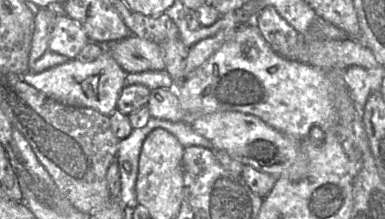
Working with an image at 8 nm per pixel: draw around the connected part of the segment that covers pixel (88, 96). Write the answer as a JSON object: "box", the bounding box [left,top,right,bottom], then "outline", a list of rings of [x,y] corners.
{"box":[22,47,127,116],"outline":[[[104,47],[104,52],[93,61],[83,62],[76,57],[39,73],[28,70],[22,78],[27,84],[63,104],[92,108],[109,116],[117,107],[117,100],[125,86],[126,75],[127,72]]]}

